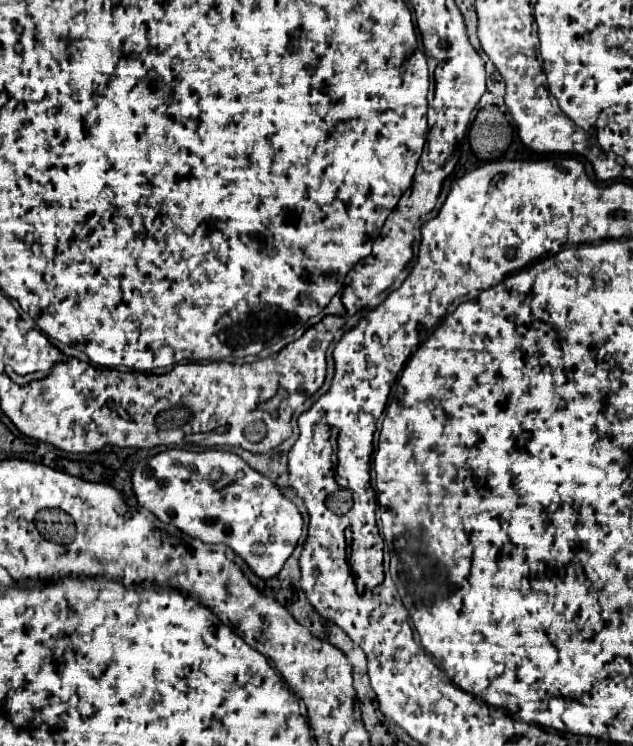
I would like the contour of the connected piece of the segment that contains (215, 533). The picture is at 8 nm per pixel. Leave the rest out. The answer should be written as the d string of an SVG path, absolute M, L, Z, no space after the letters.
M170 448L148 460L142 460L132 474L132 488L138 502L156 514L162 522L174 524L182 532L190 534L208 544L230 546L258 578L274 578L284 562L294 552L298 538L302 534L302 516L292 500L288 500L282 490L266 476L250 468L238 454L226 450L206 450L190 452L182 448Z

